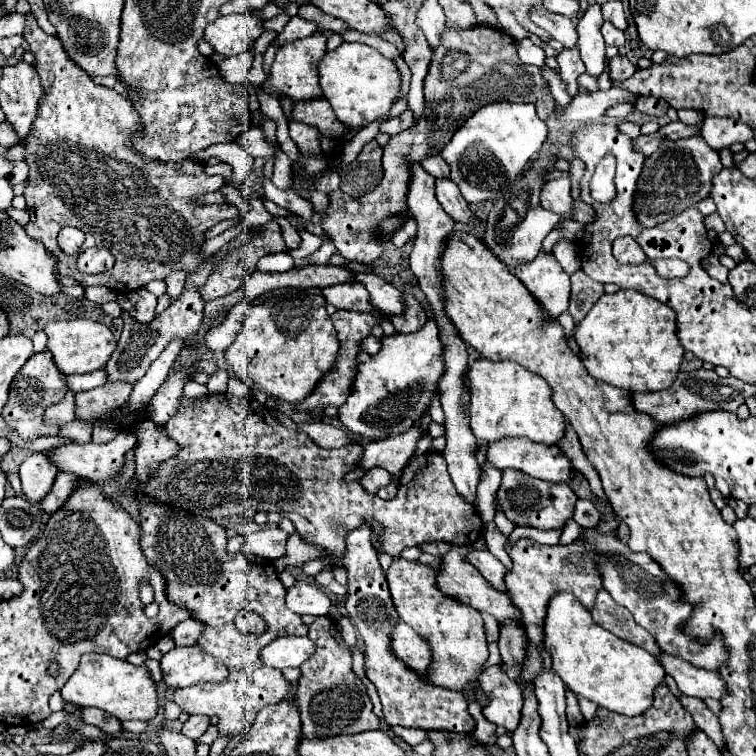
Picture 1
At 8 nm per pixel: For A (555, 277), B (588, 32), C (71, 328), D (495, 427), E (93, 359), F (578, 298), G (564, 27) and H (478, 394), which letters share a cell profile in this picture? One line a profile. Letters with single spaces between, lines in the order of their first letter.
A
B
C E
D H
F
G

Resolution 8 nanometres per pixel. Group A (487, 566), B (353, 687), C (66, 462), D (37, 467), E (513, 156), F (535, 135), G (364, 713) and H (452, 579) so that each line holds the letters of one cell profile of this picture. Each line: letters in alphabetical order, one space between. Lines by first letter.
A
B G
C
D
E F
H

